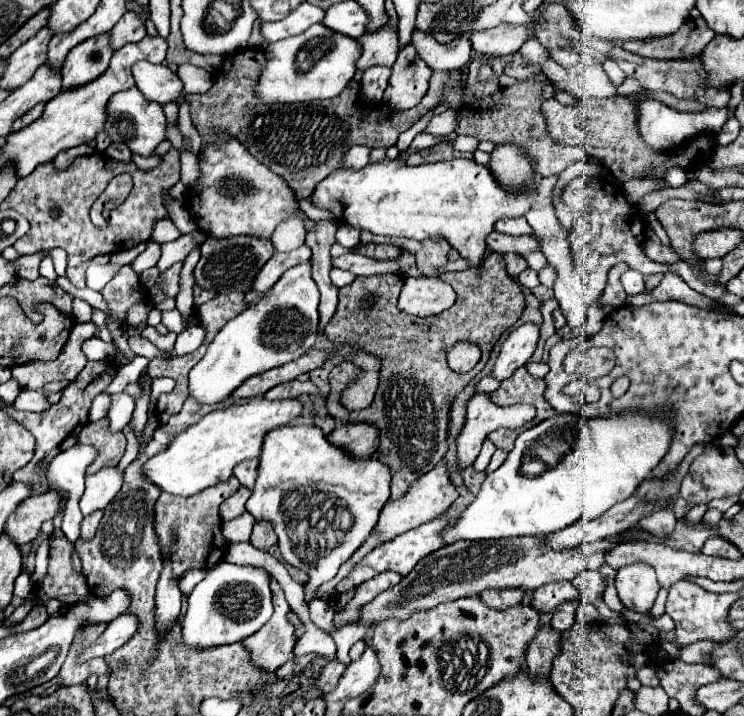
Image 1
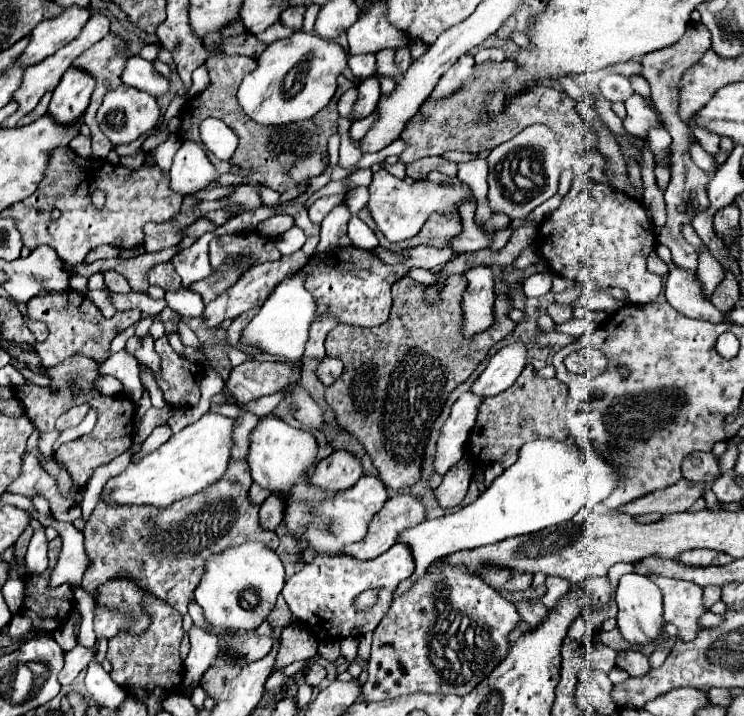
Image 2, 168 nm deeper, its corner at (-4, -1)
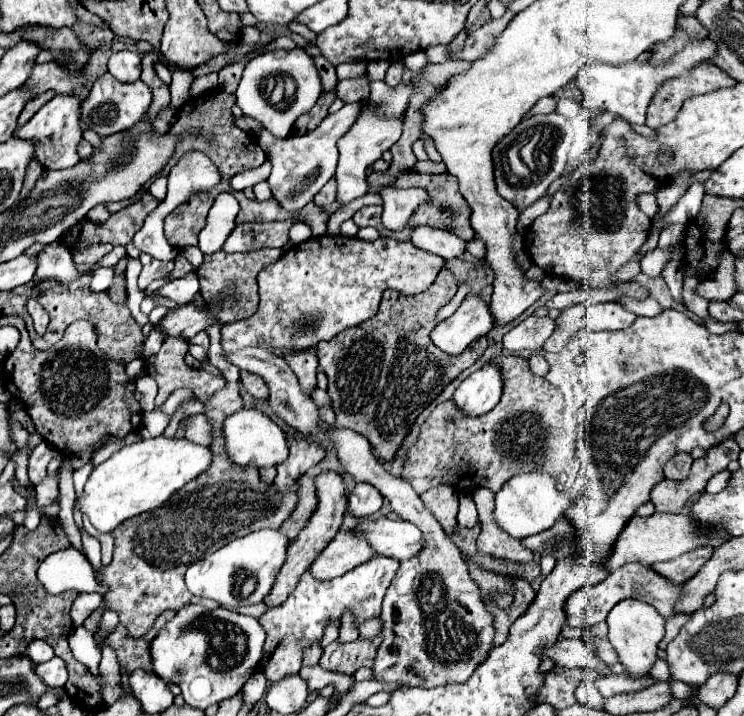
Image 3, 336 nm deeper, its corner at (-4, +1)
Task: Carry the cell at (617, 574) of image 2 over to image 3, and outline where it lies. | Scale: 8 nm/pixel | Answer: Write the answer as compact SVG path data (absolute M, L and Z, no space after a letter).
M638 562L634 564L624 564L622 568L614 570L608 574L606 580L602 580L600 584L592 584L586 588L578 588L578 592L574 592L574 596L568 596L566 600L566 624L568 626L580 626L580 628L592 628L598 622L604 622L608 612L622 600L626 598L634 598L634 600L642 600L646 604L652 604L664 618L674 616L674 602L680 596L682 586L674 586L670 584L666 578L662 578L660 574L656 574L652 568L646 568Z

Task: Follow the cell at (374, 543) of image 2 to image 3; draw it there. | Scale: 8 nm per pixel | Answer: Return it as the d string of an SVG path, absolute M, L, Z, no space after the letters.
M340 528L336 538L312 562L310 572L312 576L318 576L318 580L332 580L372 558L374 550L362 536Z

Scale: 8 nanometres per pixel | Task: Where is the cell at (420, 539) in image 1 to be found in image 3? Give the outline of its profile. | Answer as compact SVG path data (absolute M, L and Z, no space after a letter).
M374 556L370 562L360 564L358 568L334 580L314 580L310 572L304 572L294 592L290 592L288 600L278 608L272 608L266 614L262 614L258 620L262 628L266 628L266 644L262 650L258 670L264 672L268 684L280 680L282 676L298 674L302 666L302 648L314 640L322 640L328 622L340 618L342 612L346 610L354 612L358 624L362 624L368 618L380 616L386 588L390 586L396 570L398 570L396 560L390 560L386 556Z

